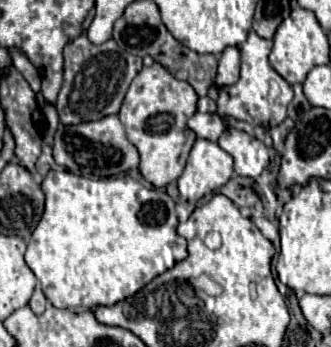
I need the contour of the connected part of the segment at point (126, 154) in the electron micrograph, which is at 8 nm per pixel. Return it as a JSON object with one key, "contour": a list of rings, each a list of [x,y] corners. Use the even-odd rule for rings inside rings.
{"contour":[[[106,116],[96,122],[82,122],[76,126],[58,126],[54,132],[54,160],[72,174],[84,178],[108,178],[120,176],[128,170],[138,168],[138,150],[128,142],[124,126],[118,116]]]}

